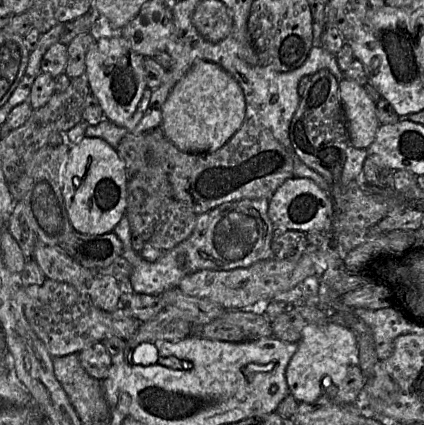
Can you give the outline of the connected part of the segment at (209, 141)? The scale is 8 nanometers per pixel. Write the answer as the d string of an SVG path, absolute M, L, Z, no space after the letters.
M196 60L163 104L161 129L181 151L212 153L226 144L245 120L245 98L238 82L219 65Z

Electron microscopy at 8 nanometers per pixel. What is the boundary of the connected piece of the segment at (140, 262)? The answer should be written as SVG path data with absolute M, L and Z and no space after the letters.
M244 199L222 204L211 211L198 215L192 234L157 261L150 262L134 251L131 244L131 227L124 214L113 232L122 243L122 257L132 266L130 281L135 293L160 295L178 287L181 280L200 270L228 271L247 268L273 258L271 248L274 225L268 216L269 199Z

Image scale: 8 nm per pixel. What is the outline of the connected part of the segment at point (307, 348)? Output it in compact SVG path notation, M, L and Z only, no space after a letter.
M334 322L309 324L303 329L297 345L298 349L286 370L286 380L290 394L299 403L317 401L329 387L342 383L351 365L357 365L357 338L343 325Z

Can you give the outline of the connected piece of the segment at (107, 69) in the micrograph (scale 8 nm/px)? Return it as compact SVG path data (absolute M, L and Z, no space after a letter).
M121 36L95 39L85 57L85 74L90 92L97 98L104 115L118 126L124 126L134 114L146 89L144 57L134 52Z

